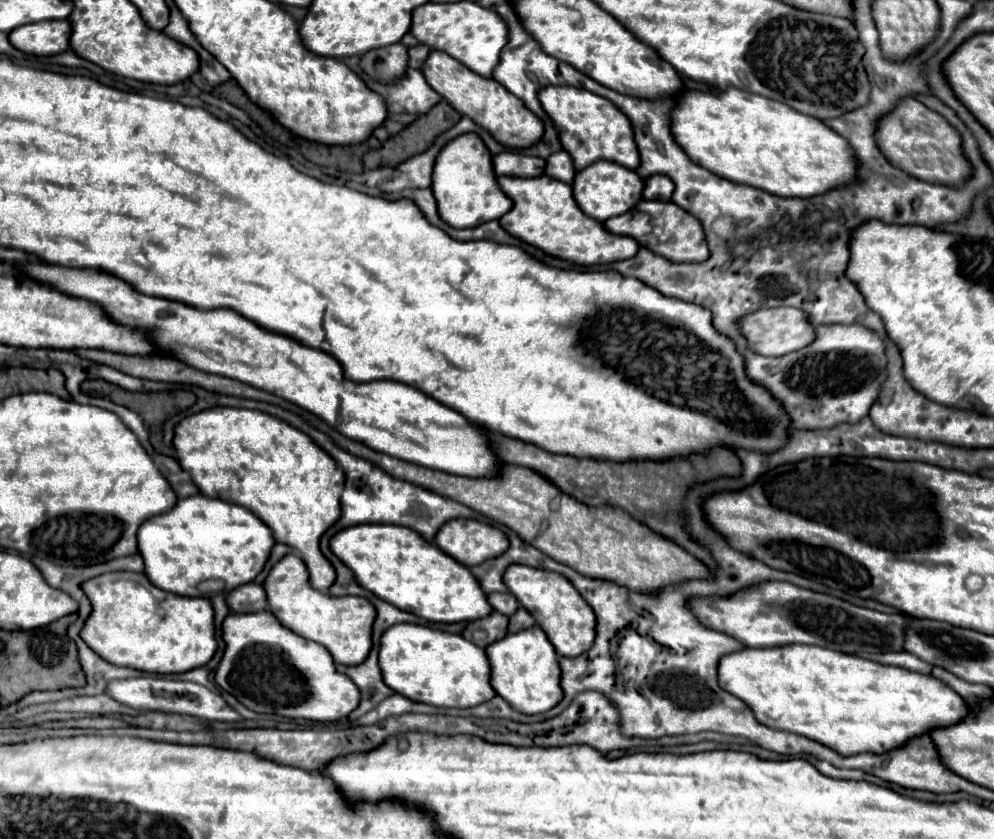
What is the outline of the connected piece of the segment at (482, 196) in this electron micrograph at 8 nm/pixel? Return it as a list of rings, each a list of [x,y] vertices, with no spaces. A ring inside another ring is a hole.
[[[462,134],[440,150],[432,172],[432,192],[440,218],[454,228],[474,228],[498,220],[512,208],[512,200],[498,188],[492,172],[492,154],[476,134]]]

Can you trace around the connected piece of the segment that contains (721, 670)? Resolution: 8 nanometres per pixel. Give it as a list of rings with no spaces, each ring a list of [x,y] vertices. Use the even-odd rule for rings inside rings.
[[[818,646],[736,650],[718,662],[718,682],[724,690],[744,700],[760,724],[812,738],[834,748],[842,756],[852,756],[858,752],[888,752],[914,736],[930,732],[932,728],[950,726],[962,720],[968,712],[964,700],[934,676],[924,676],[898,666],[884,666],[866,658],[840,654]]]

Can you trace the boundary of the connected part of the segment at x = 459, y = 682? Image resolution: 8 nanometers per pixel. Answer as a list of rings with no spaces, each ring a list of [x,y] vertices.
[[[420,624],[390,626],[380,638],[378,662],[380,662],[380,670],[386,686],[390,686],[398,694],[404,694],[406,698],[432,704],[438,708],[472,708],[490,700],[496,694],[494,688],[490,686],[490,664],[488,664],[486,652],[474,646],[472,642],[460,638],[460,634],[450,634],[436,628],[420,626]]]

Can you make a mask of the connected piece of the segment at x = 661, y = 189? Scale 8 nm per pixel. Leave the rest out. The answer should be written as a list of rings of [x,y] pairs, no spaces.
[[[650,176],[644,180],[644,200],[670,200],[672,180],[668,176]]]

